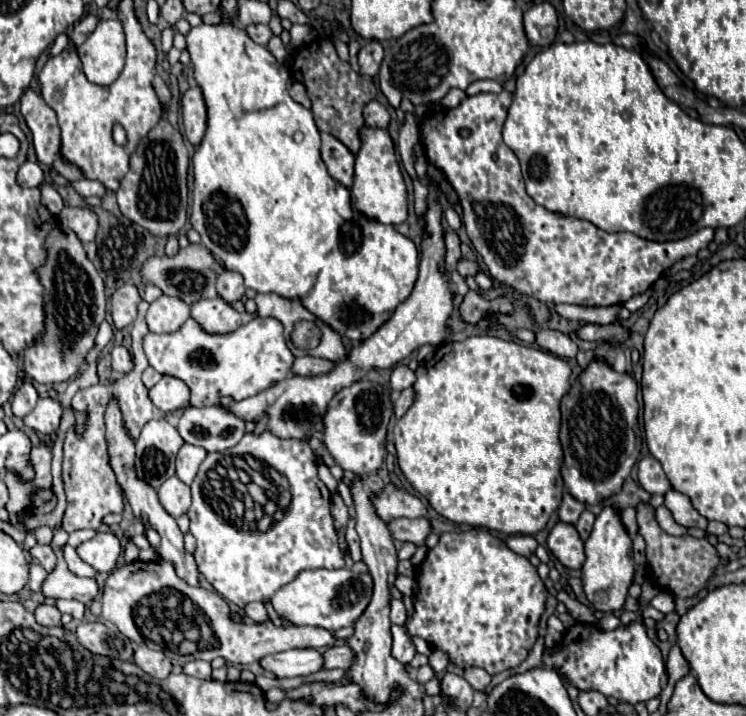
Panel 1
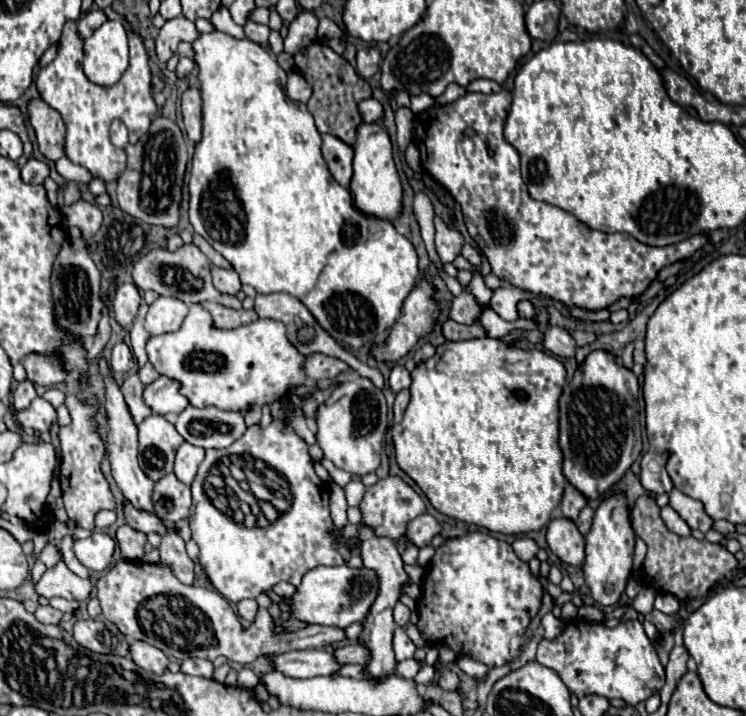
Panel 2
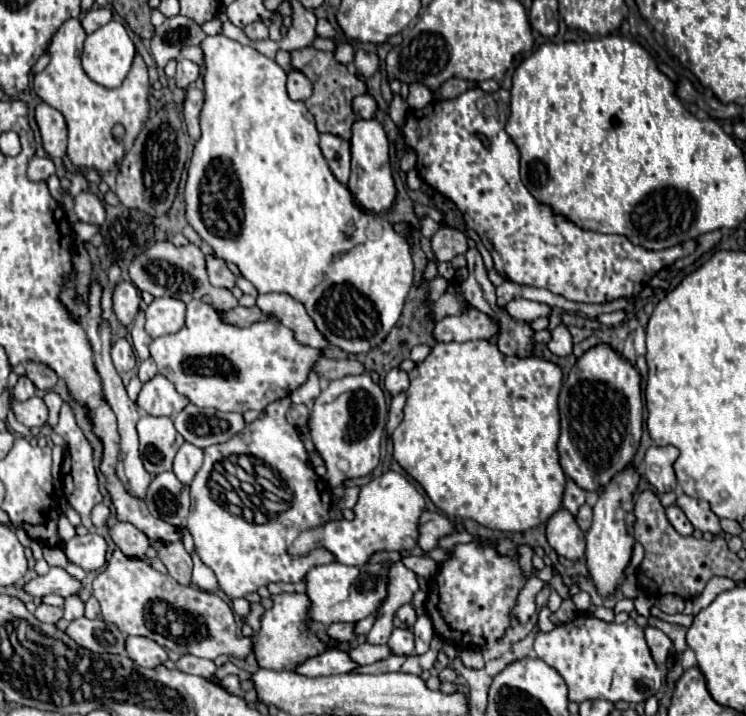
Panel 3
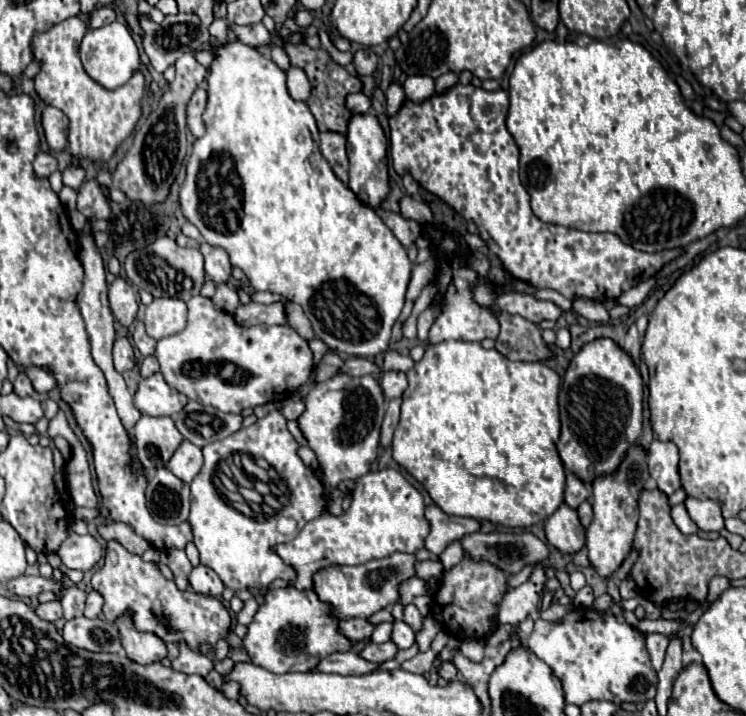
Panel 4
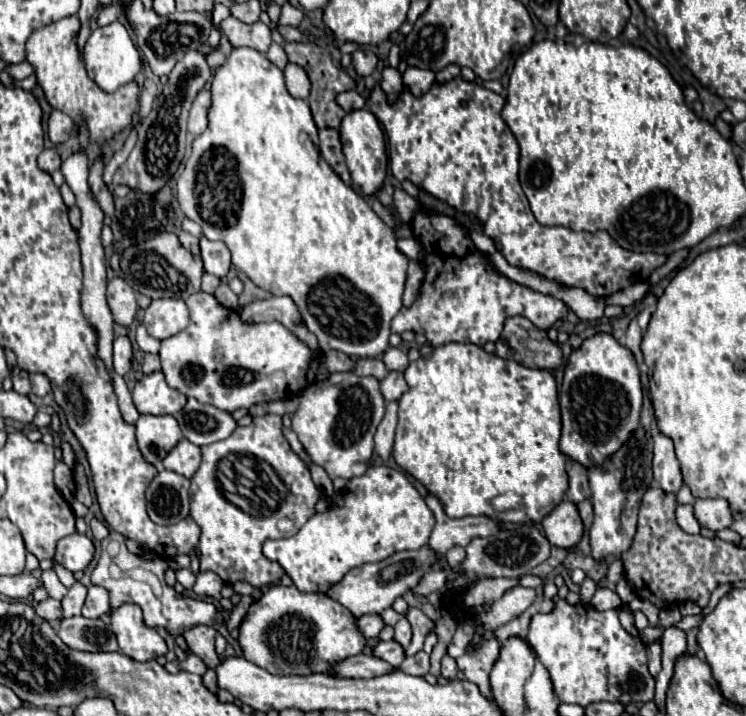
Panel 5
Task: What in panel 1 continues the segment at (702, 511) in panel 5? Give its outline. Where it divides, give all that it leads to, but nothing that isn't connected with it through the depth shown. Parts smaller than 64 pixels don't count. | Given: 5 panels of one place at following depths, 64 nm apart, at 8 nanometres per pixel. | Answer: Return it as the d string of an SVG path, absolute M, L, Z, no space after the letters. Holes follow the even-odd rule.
M668 490L666 492L666 502L664 506L670 508L674 520L686 528L700 528L706 530L708 520L704 516L700 516L700 512L696 512L696 508L692 508L692 502L688 500L688 496L676 492L676 490Z

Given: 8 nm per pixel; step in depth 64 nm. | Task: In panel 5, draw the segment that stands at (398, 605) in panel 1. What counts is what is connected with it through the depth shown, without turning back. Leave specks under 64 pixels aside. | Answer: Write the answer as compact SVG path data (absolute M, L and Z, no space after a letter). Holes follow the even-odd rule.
M412 606L412 608L408 610L408 616L406 616L406 618L408 618L408 622L412 624L412 632L414 632L412 644L405 649L405 654L408 657L422 650L424 638L426 638L436 626L434 626L434 622L432 622L420 608L416 608L416 606Z

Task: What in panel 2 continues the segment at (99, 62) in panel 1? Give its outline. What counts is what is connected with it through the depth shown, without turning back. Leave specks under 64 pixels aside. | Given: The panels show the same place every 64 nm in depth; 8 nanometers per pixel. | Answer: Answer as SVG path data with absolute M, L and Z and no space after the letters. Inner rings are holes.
M118 20L104 22L84 40L84 74L100 86L114 86L128 68L128 36Z

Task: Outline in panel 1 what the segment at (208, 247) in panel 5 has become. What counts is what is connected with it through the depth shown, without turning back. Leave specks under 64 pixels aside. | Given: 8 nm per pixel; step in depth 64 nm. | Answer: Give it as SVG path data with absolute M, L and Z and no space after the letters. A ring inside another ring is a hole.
M224 270L224 272L218 276L218 280L216 280L216 290L218 290L218 294L220 294L226 302L240 300L242 294L244 294L242 276L240 276L238 272Z

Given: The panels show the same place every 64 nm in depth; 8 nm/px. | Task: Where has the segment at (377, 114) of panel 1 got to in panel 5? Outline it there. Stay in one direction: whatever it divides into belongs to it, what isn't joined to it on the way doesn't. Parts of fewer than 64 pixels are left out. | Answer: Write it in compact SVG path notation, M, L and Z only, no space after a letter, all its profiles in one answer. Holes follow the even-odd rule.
M356 90L340 92L340 96L336 96L336 102L338 102L346 112L352 112L352 110L358 110L358 108L364 108L364 106L366 106L364 96L360 96Z

